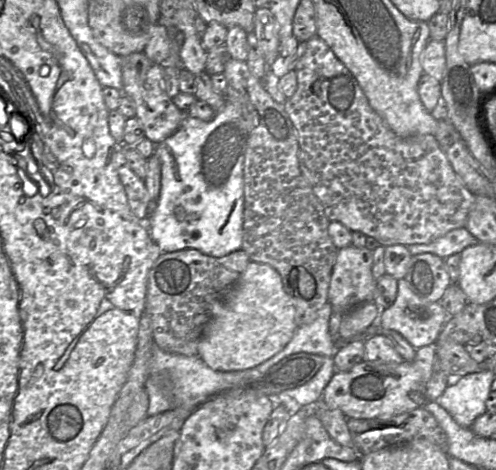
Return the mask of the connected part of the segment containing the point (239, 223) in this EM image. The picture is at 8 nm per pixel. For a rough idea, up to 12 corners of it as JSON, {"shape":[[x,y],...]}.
{"shape":[[186,115],[154,155],[163,253],[242,249],[247,121]]}

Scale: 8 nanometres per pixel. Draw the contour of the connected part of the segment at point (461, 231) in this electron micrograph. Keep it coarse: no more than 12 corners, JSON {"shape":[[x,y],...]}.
{"shape":[[465,227],[428,244],[406,246],[412,256],[442,259],[477,244]]}

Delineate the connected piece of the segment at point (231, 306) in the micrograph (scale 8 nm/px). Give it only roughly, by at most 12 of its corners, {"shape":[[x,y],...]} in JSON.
{"shape":[[250,261],[213,304],[198,356],[254,368],[297,325],[280,274]]}

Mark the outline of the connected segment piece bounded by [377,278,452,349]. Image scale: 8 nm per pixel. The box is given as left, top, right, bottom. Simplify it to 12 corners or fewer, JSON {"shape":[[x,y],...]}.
{"shape":[[404,279],[380,312],[379,331],[393,330],[415,349],[436,343],[452,317],[418,297]]}

